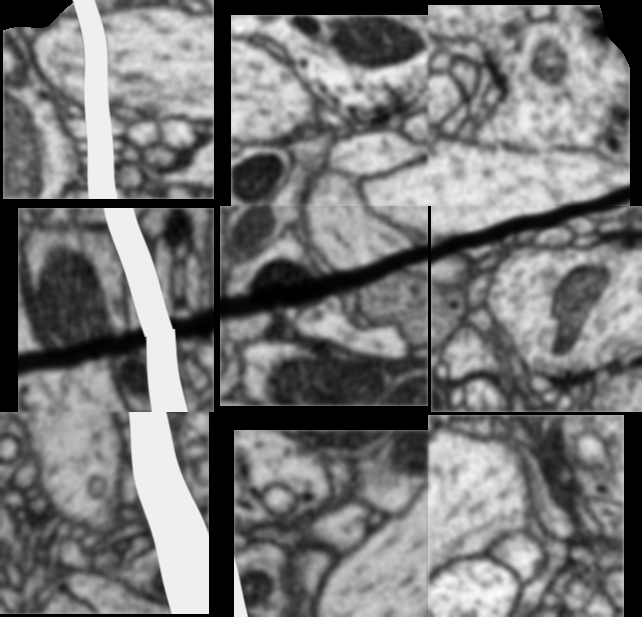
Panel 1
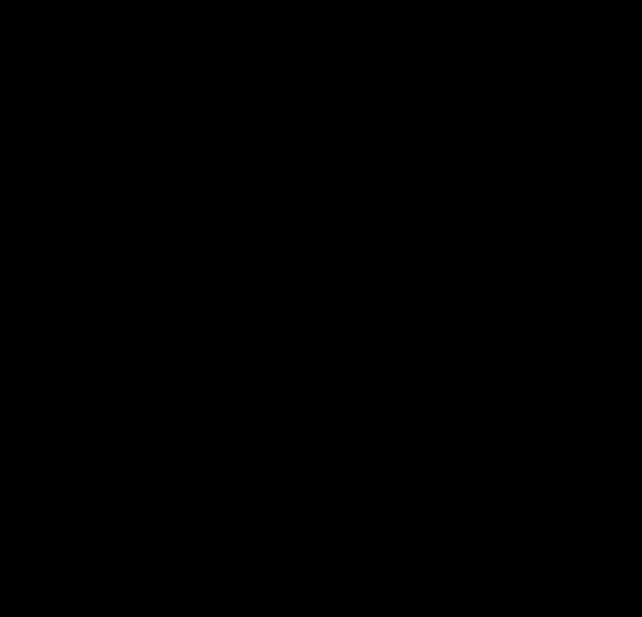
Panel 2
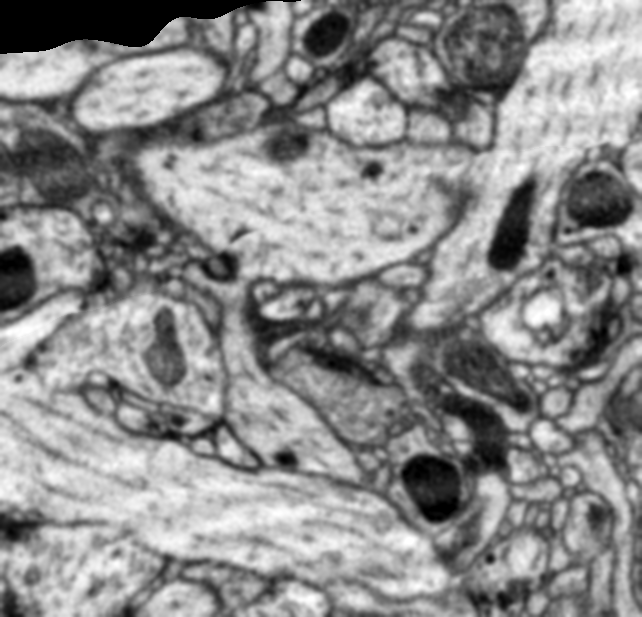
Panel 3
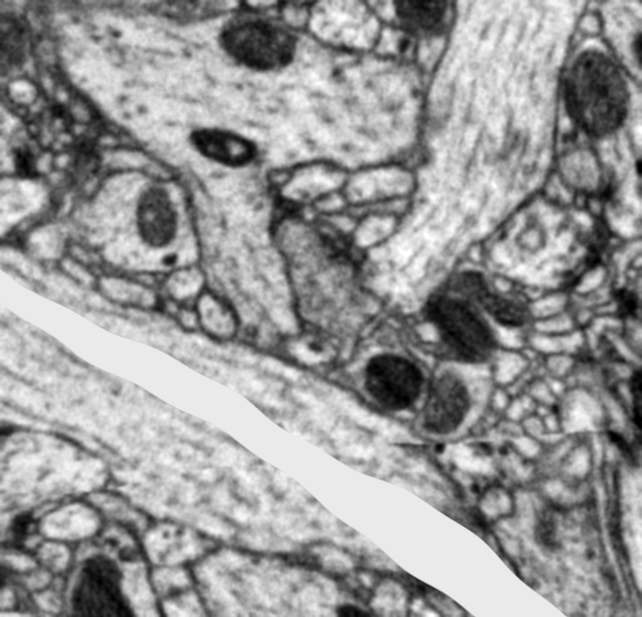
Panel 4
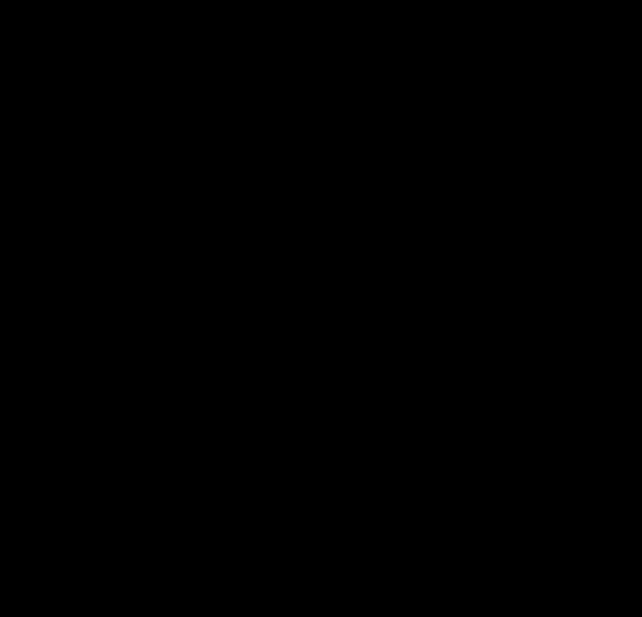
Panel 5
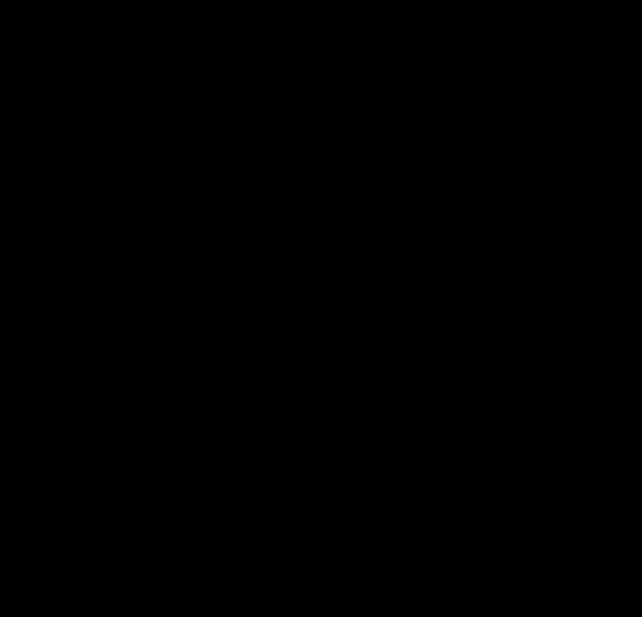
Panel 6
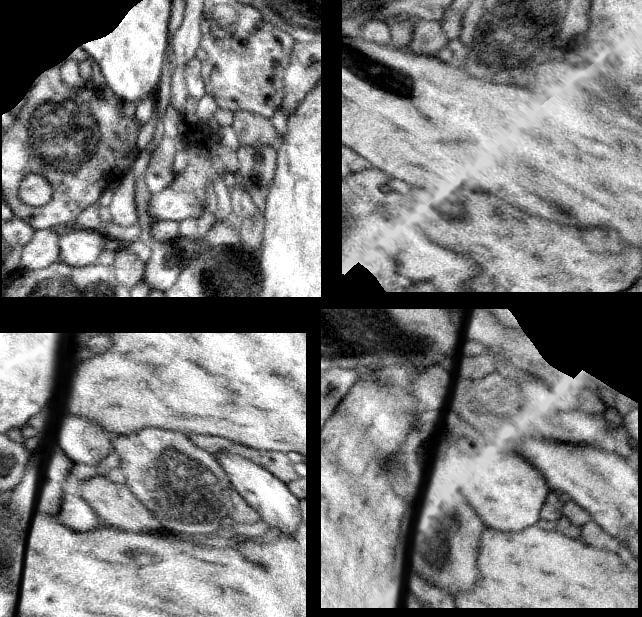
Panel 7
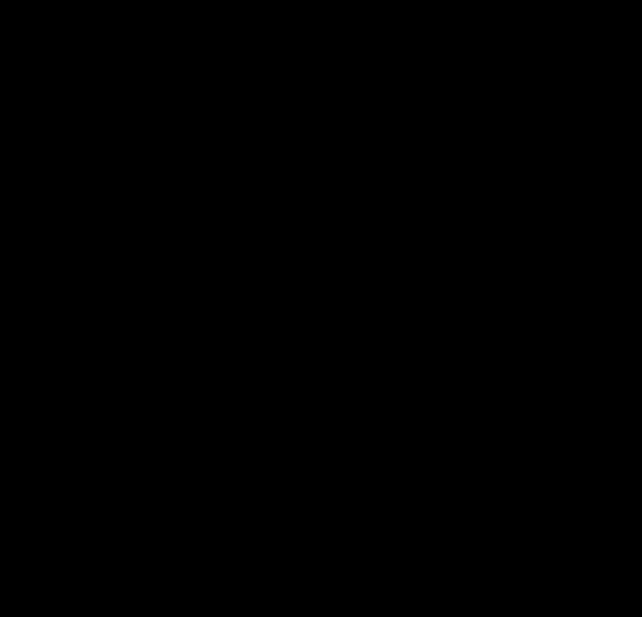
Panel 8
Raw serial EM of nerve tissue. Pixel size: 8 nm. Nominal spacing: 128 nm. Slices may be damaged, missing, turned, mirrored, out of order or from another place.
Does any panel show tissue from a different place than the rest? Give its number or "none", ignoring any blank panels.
none

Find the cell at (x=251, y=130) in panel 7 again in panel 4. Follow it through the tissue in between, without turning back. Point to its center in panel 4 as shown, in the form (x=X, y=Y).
(x=586, y=172)

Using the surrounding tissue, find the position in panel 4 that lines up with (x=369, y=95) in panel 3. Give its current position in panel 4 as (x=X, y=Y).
(x=345, y=4)

